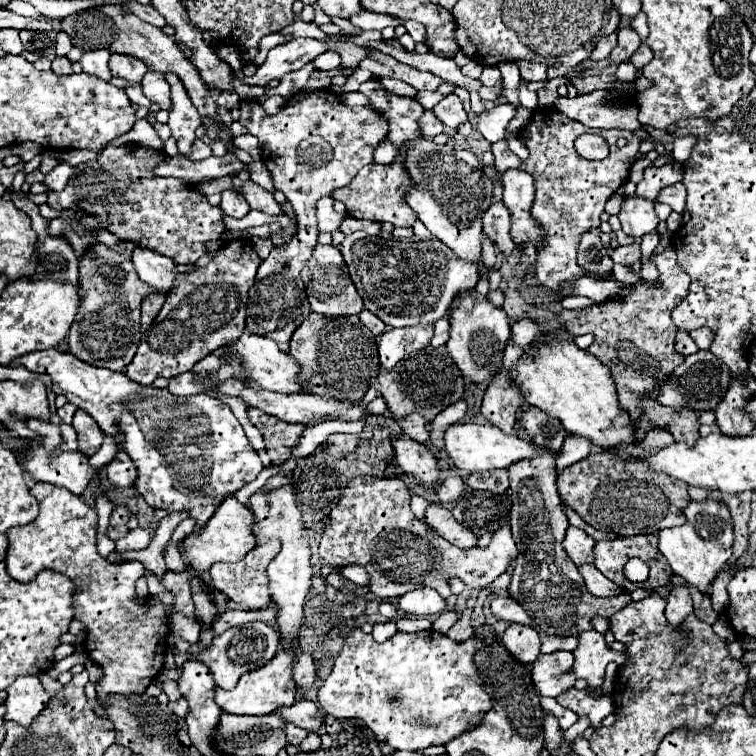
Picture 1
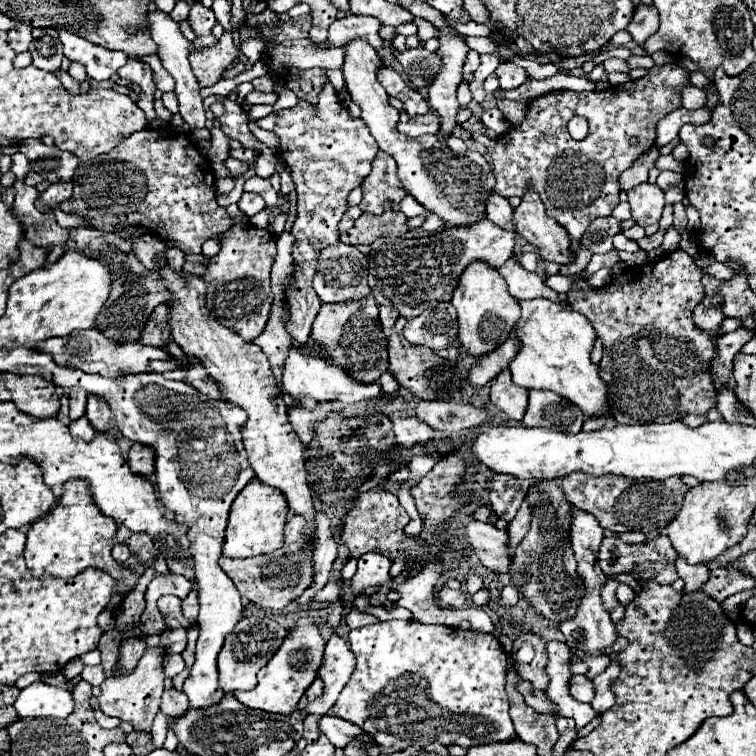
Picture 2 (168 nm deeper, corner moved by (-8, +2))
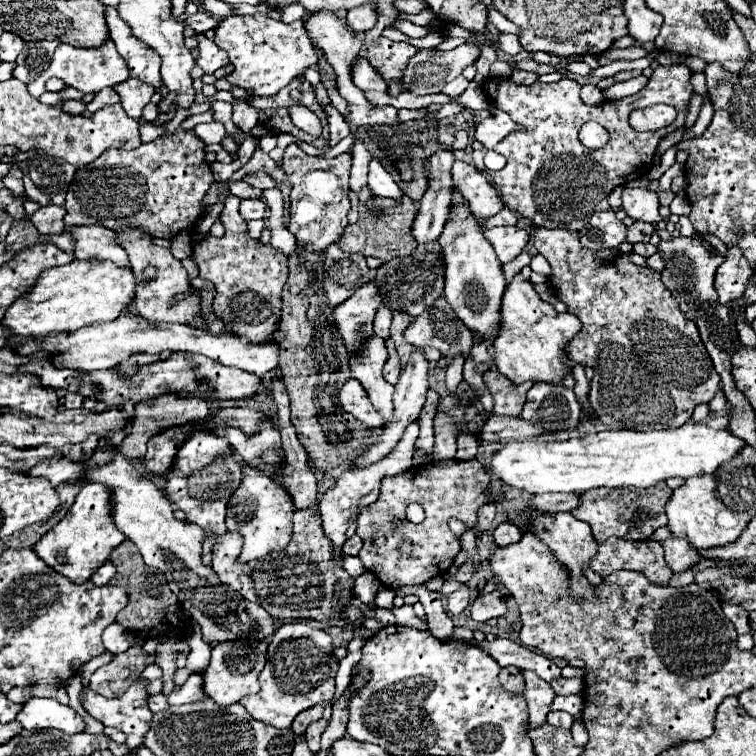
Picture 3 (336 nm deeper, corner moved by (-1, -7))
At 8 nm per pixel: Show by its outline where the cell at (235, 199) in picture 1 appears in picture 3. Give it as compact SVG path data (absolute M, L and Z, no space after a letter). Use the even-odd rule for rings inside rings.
M242 200L240 204L240 214L244 220L254 220L254 218L264 218L266 214L266 204L262 200Z

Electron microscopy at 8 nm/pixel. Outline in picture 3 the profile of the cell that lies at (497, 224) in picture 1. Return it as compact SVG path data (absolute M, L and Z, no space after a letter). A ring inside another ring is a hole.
M456 160L452 166L452 178L454 178L456 190L466 198L476 218L482 218L482 220L492 218L504 208L504 202L498 190L472 164Z

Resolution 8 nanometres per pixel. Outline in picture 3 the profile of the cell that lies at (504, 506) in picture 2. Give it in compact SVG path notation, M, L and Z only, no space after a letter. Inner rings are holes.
M504 522L504 524L500 524L500 526L494 530L494 540L496 540L496 544L498 544L500 548L520 542L520 538L522 538L522 530L520 530L516 524L512 524L512 522Z

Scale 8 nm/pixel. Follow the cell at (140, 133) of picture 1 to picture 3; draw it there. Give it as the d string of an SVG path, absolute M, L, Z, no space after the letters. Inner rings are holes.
M128 78L126 82L118 84L114 90L120 94L122 108L126 110L126 114L130 118L134 118L134 120L138 120L142 116L142 108L150 102L152 94L156 92L154 86L144 84L144 82L138 82L134 78Z

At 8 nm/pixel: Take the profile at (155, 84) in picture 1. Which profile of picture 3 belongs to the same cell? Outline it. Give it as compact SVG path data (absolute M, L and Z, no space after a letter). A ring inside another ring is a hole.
M106 6L106 24L110 38L116 42L118 54L126 60L126 66L130 70L132 78L138 78L146 84L152 84L154 88L160 88L160 58L150 50L142 40L138 40L130 26L118 16L116 8Z

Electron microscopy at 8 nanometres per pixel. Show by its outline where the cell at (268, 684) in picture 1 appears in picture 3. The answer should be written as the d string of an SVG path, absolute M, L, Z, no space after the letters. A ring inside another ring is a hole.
M286 622L268 642L268 660L260 674L262 690L254 696L242 698L240 704L244 704L252 718L264 724L270 724L274 728L290 728L290 724L302 710L334 698L336 672L338 658L334 656L334 644L330 634L306 622ZM284 686L292 686L292 694L288 694Z

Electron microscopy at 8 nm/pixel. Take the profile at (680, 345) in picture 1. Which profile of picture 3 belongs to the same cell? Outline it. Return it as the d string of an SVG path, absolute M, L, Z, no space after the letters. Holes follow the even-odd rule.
M738 246L728 248L726 260L716 270L716 280L714 280L718 300L722 304L730 304L732 300L742 298L752 274L754 274L754 270L748 264L748 260L744 258L744 252Z

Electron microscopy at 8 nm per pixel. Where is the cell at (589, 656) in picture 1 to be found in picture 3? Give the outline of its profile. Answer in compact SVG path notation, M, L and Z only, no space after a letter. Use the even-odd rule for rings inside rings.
M538 512L532 516L528 530L534 536L538 536L558 556L558 560L568 568L568 572L572 576L572 586L570 586L572 594L576 598L594 598L594 588L584 578L584 568L590 564L590 558L594 558L596 548L598 548L598 542L594 542L590 526L586 526L586 522L574 518L570 512L554 512L554 514L540 514Z

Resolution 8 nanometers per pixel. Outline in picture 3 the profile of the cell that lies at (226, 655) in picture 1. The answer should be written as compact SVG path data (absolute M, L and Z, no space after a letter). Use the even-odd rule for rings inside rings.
M224 642L212 648L212 660L204 670L202 690L220 706L240 702L244 696L260 690L258 676L266 664L266 642Z

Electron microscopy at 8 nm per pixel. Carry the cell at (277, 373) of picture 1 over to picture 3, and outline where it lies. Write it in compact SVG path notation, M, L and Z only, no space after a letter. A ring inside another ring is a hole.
M348 380L344 388L340 390L340 402L346 412L350 412L354 418L358 418L368 428L382 428L386 420L376 412L376 408L370 404L370 398L366 390L362 390L362 384L358 380Z

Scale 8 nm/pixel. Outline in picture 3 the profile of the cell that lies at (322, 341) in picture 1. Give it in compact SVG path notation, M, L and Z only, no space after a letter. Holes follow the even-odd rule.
M370 280L368 284L358 288L346 302L334 308L336 326L342 334L348 352L360 350L362 342L370 338L370 334L374 334L372 320L380 306L382 306L382 296L376 284Z

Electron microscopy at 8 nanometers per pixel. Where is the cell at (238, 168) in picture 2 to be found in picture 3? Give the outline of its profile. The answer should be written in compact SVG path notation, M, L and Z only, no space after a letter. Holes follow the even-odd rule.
M256 172L256 174L248 174L246 176L246 182L248 184L252 184L252 186L258 186L258 188L262 188L262 190L266 190L266 188L274 188L274 186L278 186L268 174L264 174L264 172Z

